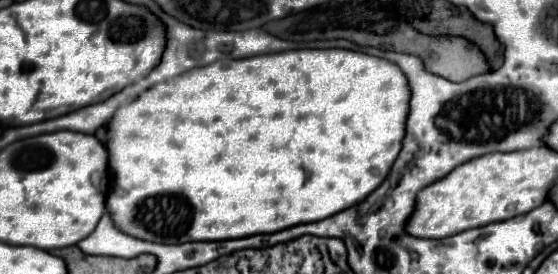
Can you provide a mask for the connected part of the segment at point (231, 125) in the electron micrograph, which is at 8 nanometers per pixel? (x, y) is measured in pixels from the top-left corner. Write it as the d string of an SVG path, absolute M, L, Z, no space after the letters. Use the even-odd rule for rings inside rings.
M296 49L296 51L282 51L282 53L272 53L272 55L256 55L256 57L248 57L248 59L224 59L224 61L216 61L212 65L206 65L204 69L194 69L192 73L184 73L180 77L174 77L172 81L164 81L160 85L154 85L152 89L140 93L140 97L136 97L136 101L124 105L124 109L116 111L114 117L108 123L108 141L106 141L106 149L110 151L110 171L114 175L112 179L112 193L108 195L106 207L112 213L112 219L116 221L116 227L132 237L144 239L144 241L156 241L156 243L186 243L186 241L222 241L222 239L240 239L240 237L250 237L250 235L262 235L262 233L276 233L300 223L314 223L314 221L322 221L326 217L332 217L352 205L362 203L378 185L384 183L384 179L388 177L388 171L392 169L400 149L402 149L402 139L406 135L406 117L408 117L408 105L410 105L410 87L408 87L408 79L404 75L402 69L398 69L396 63L388 61L388 59L380 59L374 55L366 55L360 51L350 51L350 49Z

